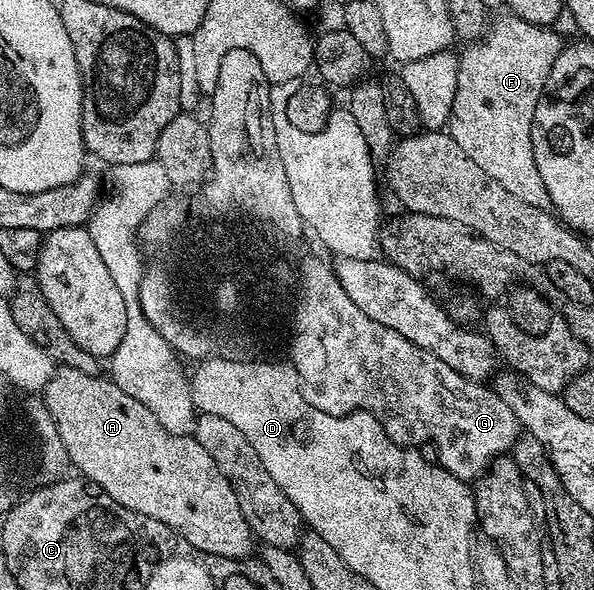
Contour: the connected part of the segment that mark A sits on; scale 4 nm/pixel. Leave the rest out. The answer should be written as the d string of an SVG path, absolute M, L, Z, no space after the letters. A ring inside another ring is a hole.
M67 365L61 366L53 375L52 379L47 383L44 396L44 407L49 411L56 423L56 429L62 440L62 446L66 452L66 460L72 466L75 465L77 472L83 478L95 481L99 487L105 491L109 497L114 499L116 503L120 503L129 509L140 511L140 515L152 515L152 519L160 519L160 523L168 523L168 527L172 527L172 531L176 531L181 537L190 544L191 549L202 555L226 556L235 563L244 557L249 557L255 552L255 538L250 531L250 525L244 519L244 511L240 511L240 503L236 491L232 487L232 483L220 471L220 467L216 467L216 459L212 459L212 455L208 455L208 451L204 451L204 447L200 447L200 443L193 435L185 437L184 435L176 435L172 431L168 431L164 427L160 427L160 423L156 419L156 415L152 415L152 411L148 411L148 407L144 407L144 403L140 403L132 395L124 395L124 391L120 391L120 387L116 387L116 383L106 375L93 377L92 375L84 375L84 371L76 371Z

